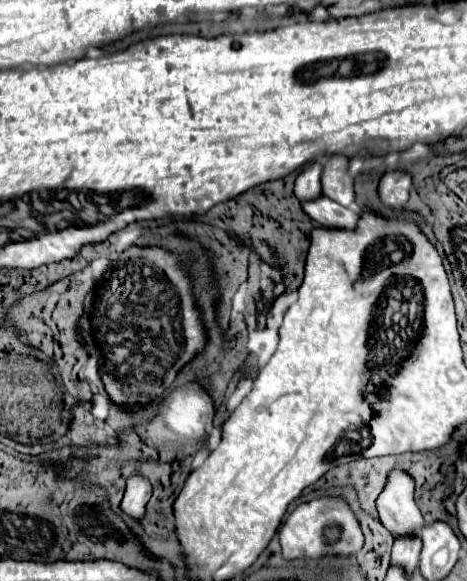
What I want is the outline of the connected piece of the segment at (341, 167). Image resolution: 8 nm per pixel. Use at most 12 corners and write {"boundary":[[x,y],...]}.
{"boundary":[[327,159],[323,193],[349,207],[355,201],[349,159]]}

